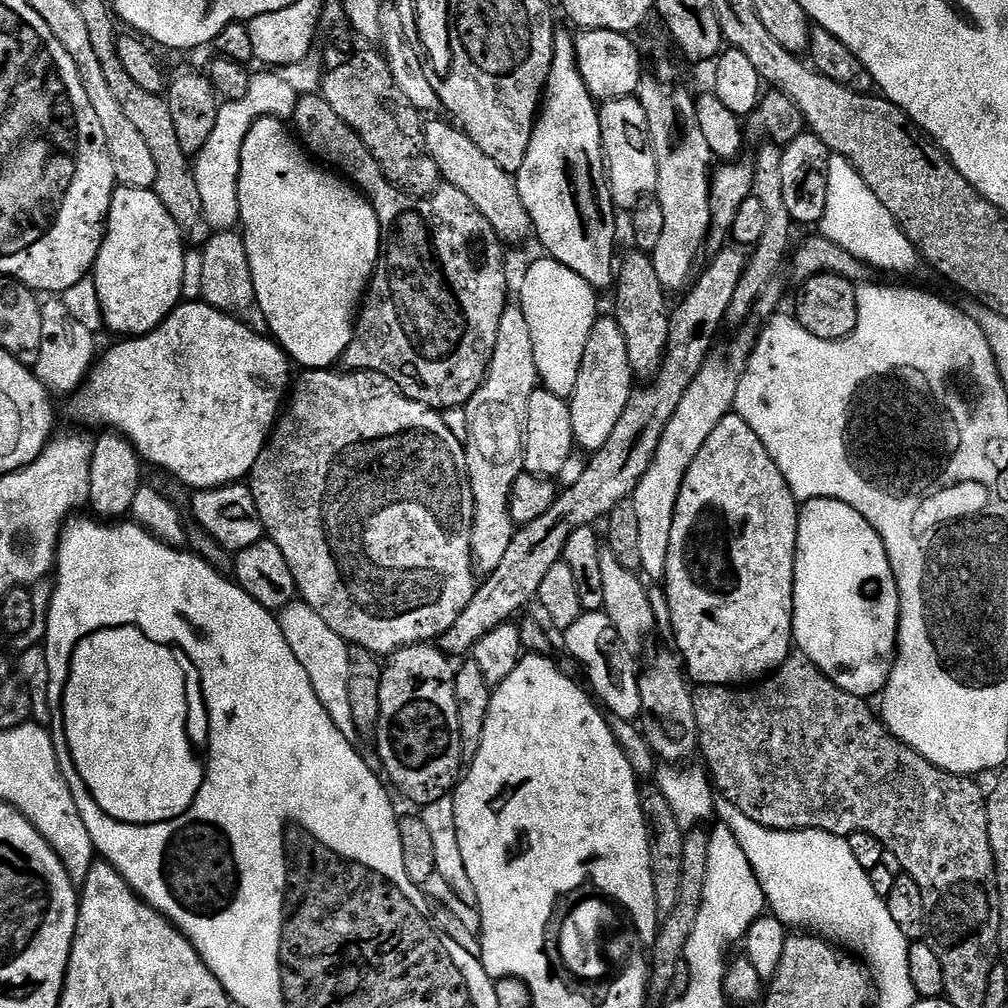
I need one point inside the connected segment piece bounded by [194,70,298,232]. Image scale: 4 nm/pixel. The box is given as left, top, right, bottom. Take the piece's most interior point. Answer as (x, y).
(217, 166)

